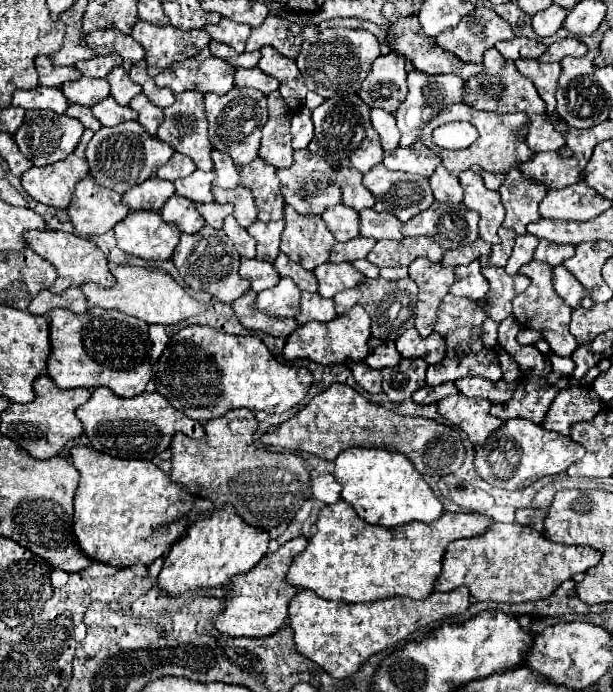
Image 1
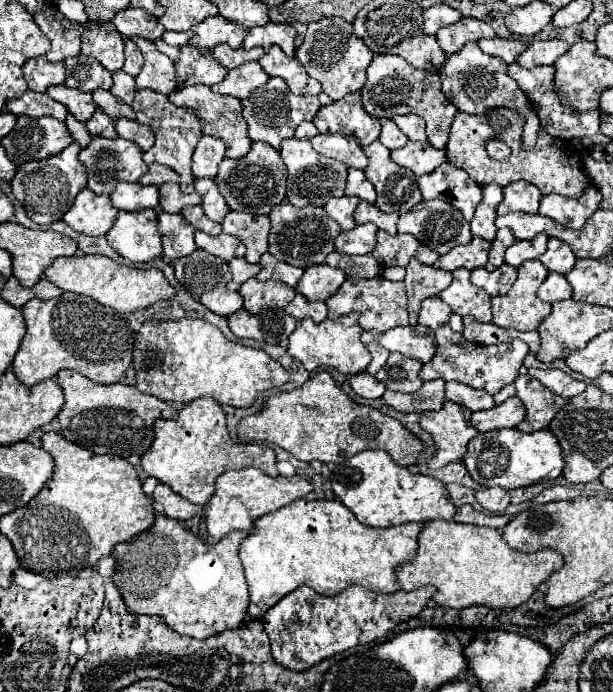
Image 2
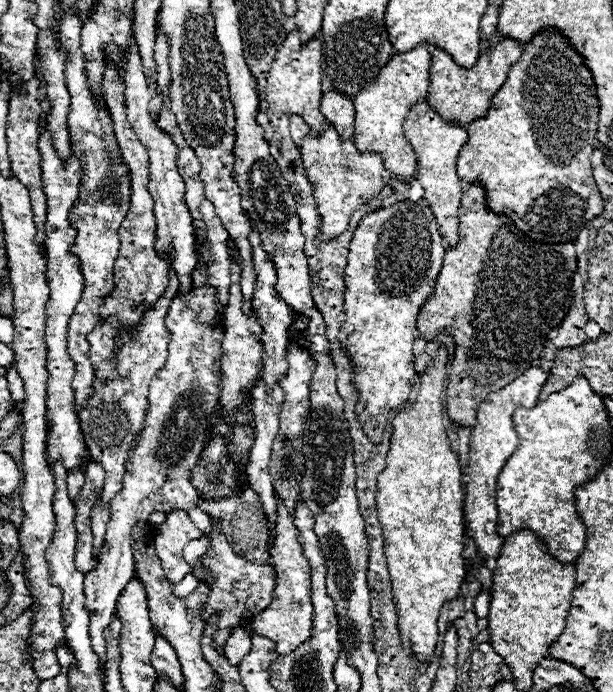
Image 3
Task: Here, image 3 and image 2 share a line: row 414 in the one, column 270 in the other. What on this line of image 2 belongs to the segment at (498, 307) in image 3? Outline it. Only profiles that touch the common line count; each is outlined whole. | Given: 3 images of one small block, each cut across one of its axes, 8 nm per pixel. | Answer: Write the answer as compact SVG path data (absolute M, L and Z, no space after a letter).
M198 398L184 404L176 420L156 420L154 434L154 442L140 458L142 470L194 504L206 504L212 498L214 482L226 470L254 466L268 476L278 474L272 448L266 444L236 444L230 440L226 416L214 398Z

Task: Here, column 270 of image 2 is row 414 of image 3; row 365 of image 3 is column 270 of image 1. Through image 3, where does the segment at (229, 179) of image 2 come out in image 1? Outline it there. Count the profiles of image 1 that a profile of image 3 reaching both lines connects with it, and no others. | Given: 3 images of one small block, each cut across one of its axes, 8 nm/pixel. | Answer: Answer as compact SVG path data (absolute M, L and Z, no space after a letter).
M256 158L246 168L240 170L240 186L248 188L258 206L258 220L270 222L284 216L284 196L280 192L280 180L276 168L262 164L262 158Z

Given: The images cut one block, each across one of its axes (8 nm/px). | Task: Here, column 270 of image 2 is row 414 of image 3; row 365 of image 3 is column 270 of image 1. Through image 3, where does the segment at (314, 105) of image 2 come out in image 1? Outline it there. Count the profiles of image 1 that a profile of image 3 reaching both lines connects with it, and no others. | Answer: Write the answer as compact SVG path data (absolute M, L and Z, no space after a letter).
M274 90L268 94L268 122L262 128L260 158L274 168L292 166L292 134L290 120L292 110L282 100L280 92Z

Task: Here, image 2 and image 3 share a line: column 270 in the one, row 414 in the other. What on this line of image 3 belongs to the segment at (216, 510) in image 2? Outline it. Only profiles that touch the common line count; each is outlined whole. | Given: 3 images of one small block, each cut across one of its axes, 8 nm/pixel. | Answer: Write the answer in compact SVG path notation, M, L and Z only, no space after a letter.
M538 366L528 368L520 378L512 380L506 388L488 394L488 398L478 406L476 426L472 428L472 434L470 434L470 454L468 454L468 466L466 466L468 482L464 490L464 522L466 522L468 534L474 540L480 562L486 562L488 566L492 566L498 560L500 548L504 542L504 538L500 538L496 530L496 522L498 522L496 480L506 460L512 456L512 452L518 446L518 436L512 424L512 412L518 406L526 406L526 408L536 406L538 402L536 396L544 386L546 378L548 378L548 372L540 370Z

